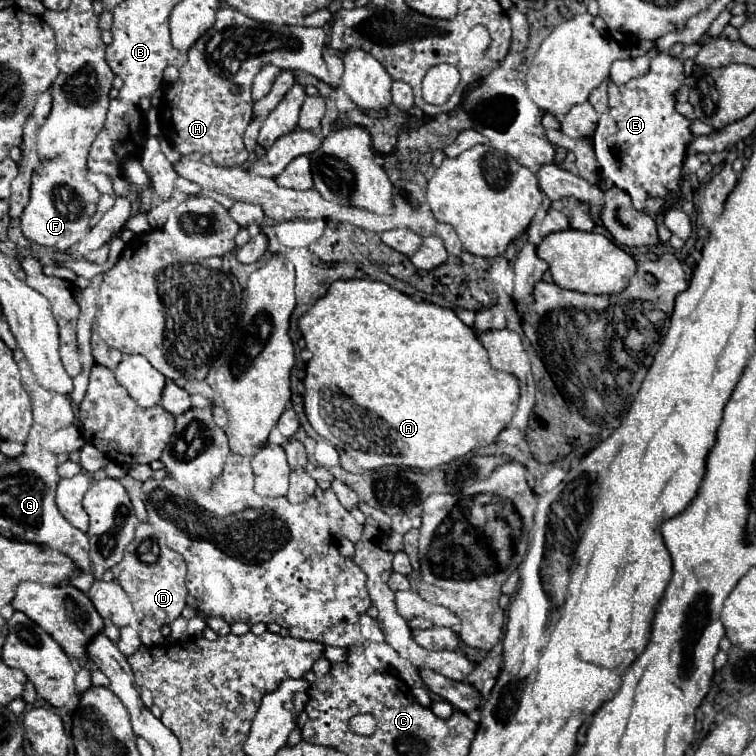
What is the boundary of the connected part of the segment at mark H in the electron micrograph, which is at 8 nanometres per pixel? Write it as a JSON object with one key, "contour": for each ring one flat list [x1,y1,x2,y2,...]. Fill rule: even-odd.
{"contour":[[220,7,216,11,216,21,210,29,206,29,188,49,188,63,180,67,180,77,172,87,172,101,170,101,170,119,174,125,174,137,172,143,180,155,190,155,194,151,200,151,204,155,210,155,220,165,240,165,248,159,248,151,242,143,244,129,254,119,254,101,252,97,246,97,250,93,254,75,260,71,262,63,270,63,282,69,290,71,304,71,316,77,318,81,324,81,332,85,330,71,324,61,324,49,326,49,326,31,322,27,310,27,310,25,278,25,278,23,266,23,258,21,254,17,248,17,240,13,234,7]]}

